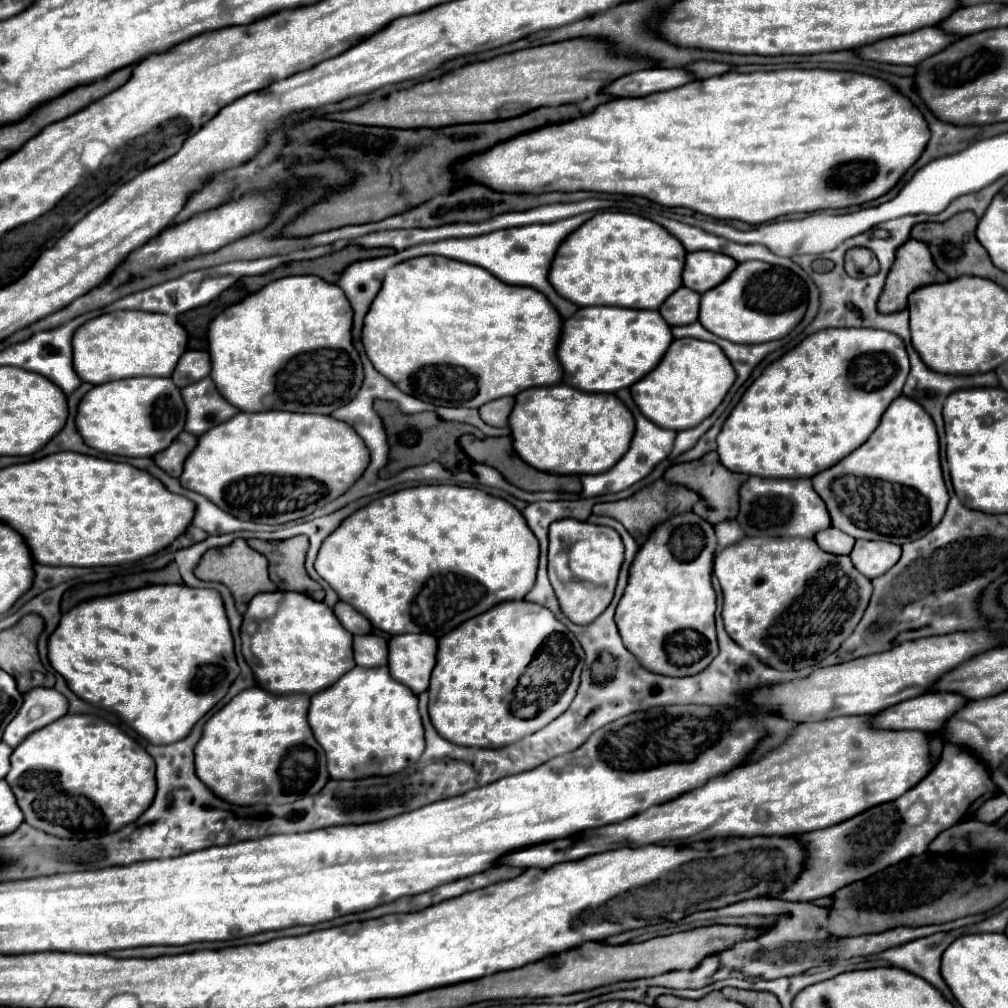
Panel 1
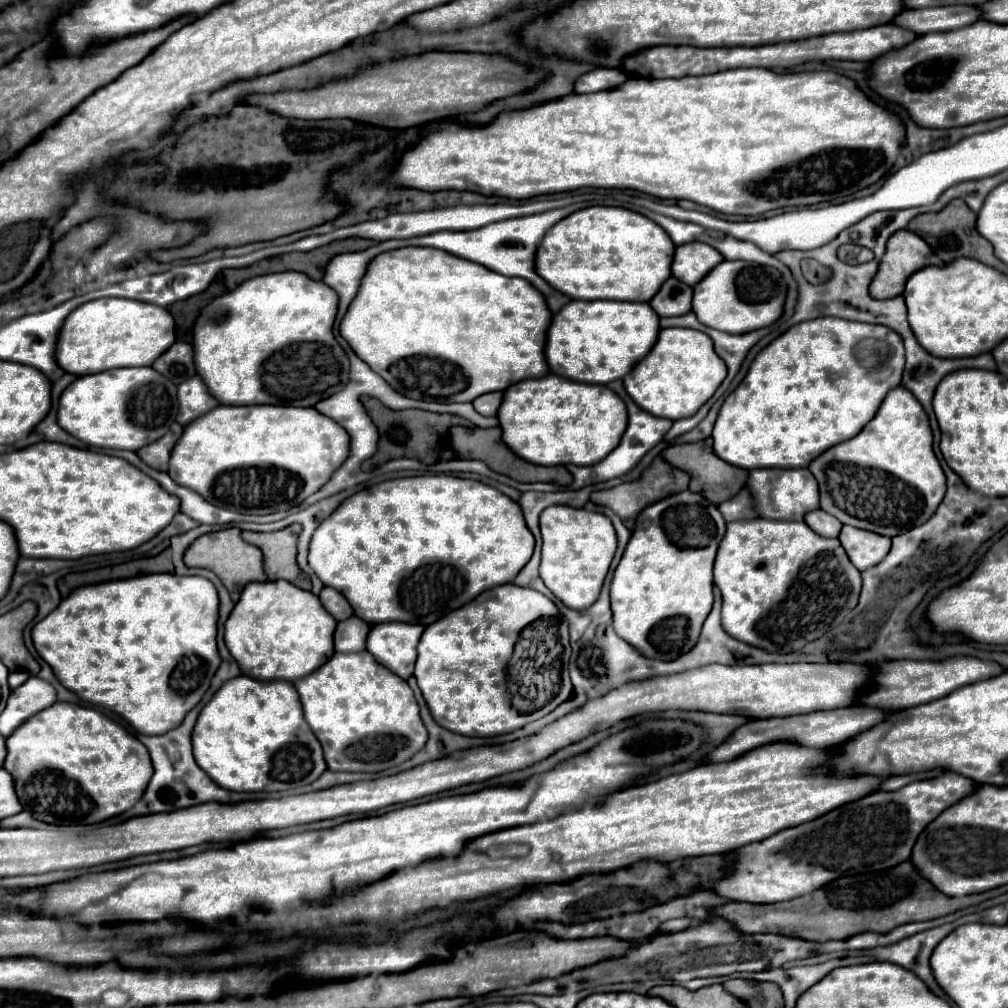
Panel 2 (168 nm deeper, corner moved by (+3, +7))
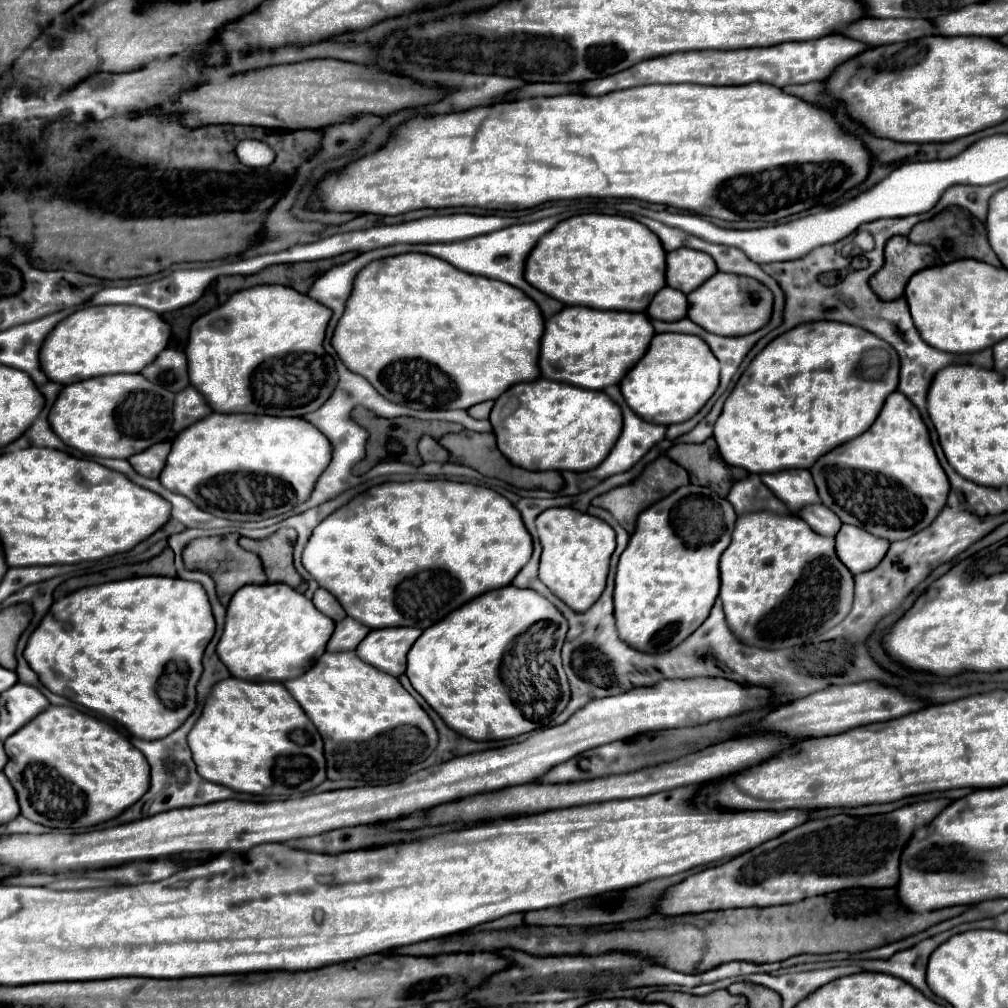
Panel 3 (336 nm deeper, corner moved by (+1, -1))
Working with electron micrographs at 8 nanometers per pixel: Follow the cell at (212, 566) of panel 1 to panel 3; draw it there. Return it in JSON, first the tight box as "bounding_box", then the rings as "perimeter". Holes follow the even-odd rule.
{"bounding_box":[184,533,266,607],"perimeter":[[[238,533],[234,535],[226,535],[226,537],[208,537],[208,539],[196,539],[194,545],[206,545],[204,553],[190,553],[190,547],[186,549],[184,553],[184,559],[186,559],[186,565],[190,565],[190,561],[194,563],[194,569],[202,569],[204,573],[208,573],[214,581],[216,581],[216,591],[218,591],[218,599],[220,603],[226,607],[228,601],[232,599],[232,595],[248,585],[248,583],[266,583],[266,575],[264,575],[264,569],[262,569],[262,563],[260,559],[254,555],[254,553],[248,553],[244,551],[240,545],[238,545]]]}

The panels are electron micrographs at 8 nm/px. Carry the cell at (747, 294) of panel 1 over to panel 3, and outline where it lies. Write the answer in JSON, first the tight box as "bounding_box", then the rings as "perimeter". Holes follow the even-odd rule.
{"bounding_box":[688,273,772,335],"perimeter":[[[716,273],[696,291],[688,293],[688,317],[716,335],[748,335],[770,321],[772,293],[756,279],[732,273]]]}

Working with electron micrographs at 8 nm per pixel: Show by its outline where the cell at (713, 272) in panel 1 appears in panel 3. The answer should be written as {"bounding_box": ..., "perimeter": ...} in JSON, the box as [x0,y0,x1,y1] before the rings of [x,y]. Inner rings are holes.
{"bounding_box":[666,247,718,291],"perimeter":[[[680,247],[666,253],[666,285],[676,287],[678,291],[694,291],[716,271],[718,269],[712,257],[702,251]]]}

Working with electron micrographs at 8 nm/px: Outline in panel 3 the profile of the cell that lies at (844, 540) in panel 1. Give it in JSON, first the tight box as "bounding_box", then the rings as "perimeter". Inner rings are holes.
{"bounding_box":[800,503,842,537],"perimeter":[[[814,503],[812,507],[804,507],[804,511],[800,511],[800,517],[820,535],[828,535],[834,537],[842,523],[840,517],[834,511],[828,511],[828,507],[824,507],[822,503]]]}

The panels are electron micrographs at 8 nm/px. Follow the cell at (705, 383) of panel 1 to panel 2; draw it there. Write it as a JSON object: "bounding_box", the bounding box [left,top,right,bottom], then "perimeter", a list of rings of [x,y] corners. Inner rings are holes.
{"bounding_box":[624,329,726,419],"perimeter":[[[662,329],[650,355],[642,359],[624,379],[626,393],[650,415],[664,419],[684,419],[694,415],[720,387],[726,377],[726,363],[718,359],[712,339],[696,329]]]}

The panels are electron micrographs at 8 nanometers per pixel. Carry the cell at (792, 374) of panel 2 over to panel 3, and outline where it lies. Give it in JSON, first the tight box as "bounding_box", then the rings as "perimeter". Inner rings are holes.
{"bounding_box":[714,321,898,473],"perimeter":[[[816,321],[816,323],[802,323],[796,329],[790,329],[782,335],[778,335],[776,339],[772,339],[768,343],[768,347],[764,351],[760,351],[756,355],[756,359],[750,363],[750,367],[742,373],[742,377],[738,379],[736,387],[732,389],[732,393],[728,395],[728,399],[724,401],[724,409],[722,415],[716,421],[714,427],[714,439],[718,443],[718,451],[724,457],[724,461],[728,465],[734,467],[742,467],[750,473],[774,473],[774,471],[782,471],[782,469],[810,469],[824,453],[832,451],[834,447],[858,437],[860,433],[868,431],[870,425],[874,423],[874,419],[878,417],[886,397],[896,391],[898,385],[898,355],[896,351],[884,343],[882,339],[878,339],[876,335],[864,331],[862,327],[854,327],[848,323],[838,323],[838,321]]]}

